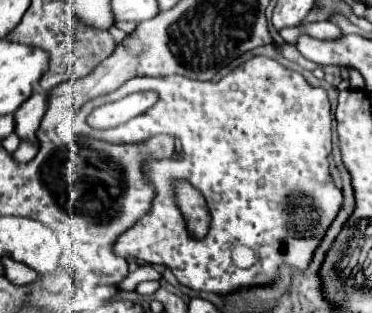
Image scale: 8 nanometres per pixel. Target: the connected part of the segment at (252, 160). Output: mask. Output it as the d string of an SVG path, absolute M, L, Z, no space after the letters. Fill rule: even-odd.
M252 56L216 84L176 74L128 80L118 90L86 102L74 116L76 130L80 134L110 142L110 130L96 130L88 126L86 116L90 114L92 108L90 104L116 102L122 98L124 92L134 92L134 90L154 90L158 94L158 102L146 114L116 126L116 138L146 140L156 134L170 134L180 138L182 158L180 160L168 158L148 164L146 176L156 190L152 210L146 214L144 220L138 220L136 226L132 226L126 234L118 238L118 242L114 244L114 252L122 258L130 256L130 258L140 258L148 264L164 264L172 270L172 274L178 278L180 284L198 292L212 292L218 296L228 296L238 290L254 286L270 286L278 282L280 266L306 270L308 264L312 262L314 250L320 246L326 230L330 228L332 220L342 208L340 188L336 188L328 168L328 156L332 152L332 118L330 118L328 94L322 88L312 88L302 74L284 68L280 62L268 56ZM178 180L188 180L206 198L210 212L210 230L202 240L192 240L192 236L186 230L184 216L180 208L176 208L172 186ZM236 244L246 244L258 254L258 268L240 270L232 264L230 254Z

